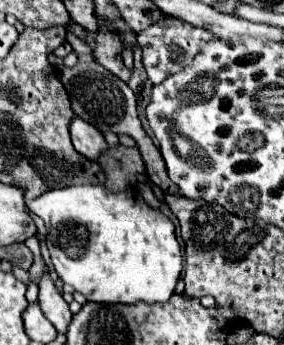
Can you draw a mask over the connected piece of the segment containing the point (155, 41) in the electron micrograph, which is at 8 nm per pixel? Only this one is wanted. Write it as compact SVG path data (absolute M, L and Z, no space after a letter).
M162 16L162 20L154 22L150 28L146 28L146 32L140 32L136 38L142 48L142 62L144 62L148 80L152 84L160 84L168 74L182 70L198 54L200 42L212 40L212 38L216 38L216 36L202 28L196 28L192 24L186 24L186 22L170 18L170 16Z

